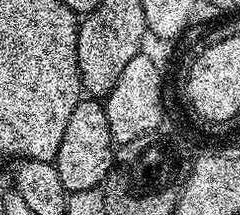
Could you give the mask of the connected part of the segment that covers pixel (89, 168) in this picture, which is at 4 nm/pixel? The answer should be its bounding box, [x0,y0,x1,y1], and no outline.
[55,98,115,193]

